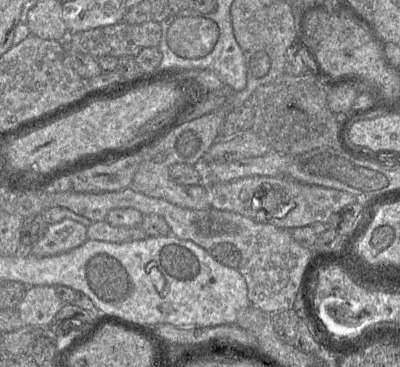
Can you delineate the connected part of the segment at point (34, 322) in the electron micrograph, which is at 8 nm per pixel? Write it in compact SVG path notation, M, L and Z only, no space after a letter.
M37 285L28 286L16 309L24 325L47 327L63 305L54 286Z

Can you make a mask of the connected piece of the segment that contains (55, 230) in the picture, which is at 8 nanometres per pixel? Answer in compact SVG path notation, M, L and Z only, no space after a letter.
M64 218L47 226L44 236L30 249L38 257L54 256L81 246L87 240L87 227Z

